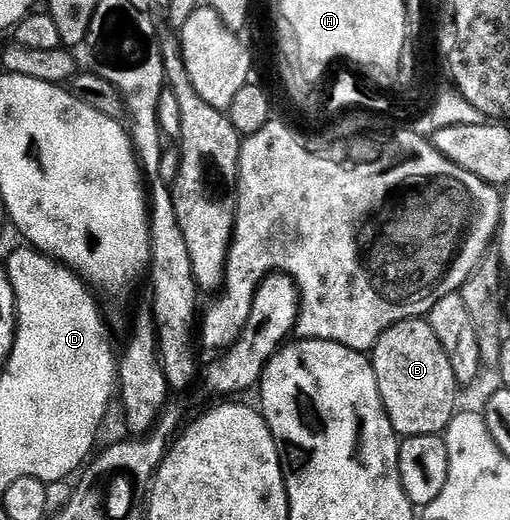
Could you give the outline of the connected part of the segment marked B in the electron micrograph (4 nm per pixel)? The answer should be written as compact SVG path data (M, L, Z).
M426 319L400 321L389 328L373 346L370 362L375 368L376 383L379 384L385 411L398 437L406 439L421 435L442 435L454 423L459 410L459 387L455 380L455 372L442 341Z

